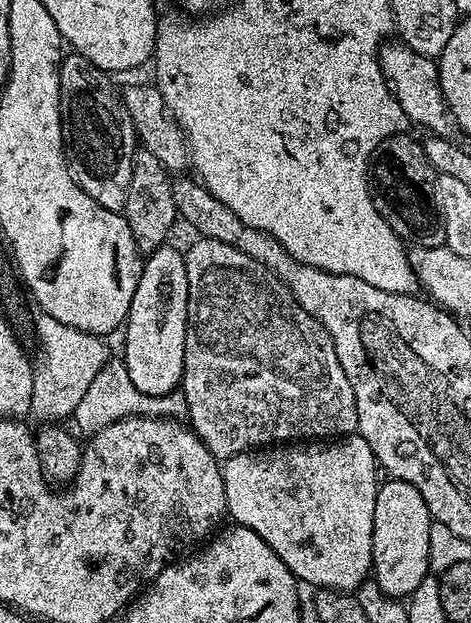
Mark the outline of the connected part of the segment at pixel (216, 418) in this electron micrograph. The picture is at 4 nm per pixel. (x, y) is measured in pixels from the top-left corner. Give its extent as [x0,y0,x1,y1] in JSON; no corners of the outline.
[180,237,358,459]

